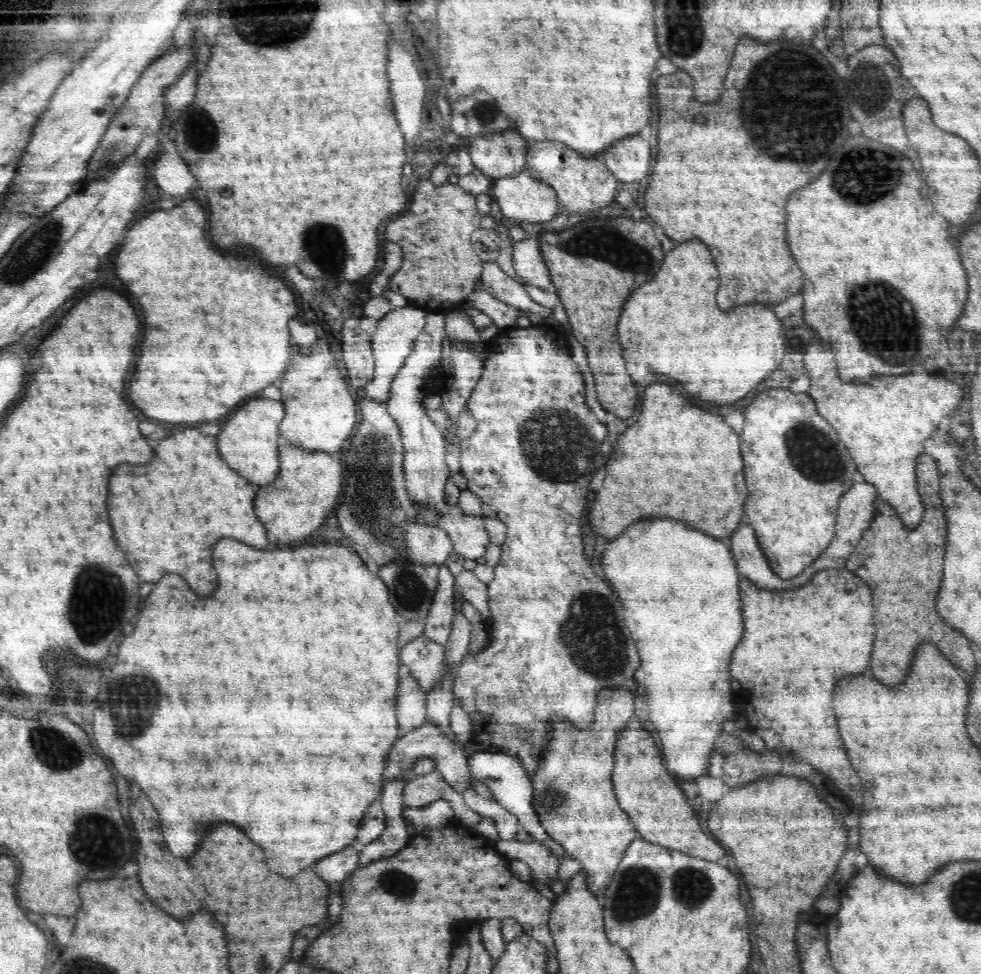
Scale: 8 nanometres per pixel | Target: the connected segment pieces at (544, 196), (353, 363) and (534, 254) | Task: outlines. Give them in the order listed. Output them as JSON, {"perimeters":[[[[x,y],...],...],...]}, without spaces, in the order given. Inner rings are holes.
{"perimeters":[[[[525,169],[517,174],[498,178],[491,186],[490,195],[498,203],[502,214],[511,224],[542,224],[554,220],[560,206],[555,190],[545,182],[540,182],[530,176],[529,170]]],[[[347,320],[342,326],[342,356],[354,389],[366,389],[374,378],[374,359],[370,336],[359,327],[358,320]]],[[[526,238],[513,246],[513,265],[525,286],[551,288],[550,273],[539,247],[538,238]]]]}

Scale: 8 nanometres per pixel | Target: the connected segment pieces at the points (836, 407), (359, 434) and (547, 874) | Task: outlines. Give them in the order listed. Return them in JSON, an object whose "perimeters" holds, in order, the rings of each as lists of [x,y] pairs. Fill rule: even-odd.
{"perimeters":[[[[817,336],[807,344],[803,362],[805,372],[811,380],[808,394],[814,399],[818,413],[834,426],[842,444],[846,444],[850,456],[854,458],[858,466],[858,472],[864,476],[864,481],[874,485],[877,496],[896,509],[904,527],[916,528],[921,524],[925,512],[921,496],[917,491],[917,458],[924,454],[924,442],[933,437],[942,418],[944,416],[952,418],[954,410],[958,410],[964,398],[964,392],[960,386],[946,380],[943,373],[928,370],[922,370],[922,374],[912,374],[912,376],[908,374],[908,376],[898,376],[898,378],[882,376],[874,380],[870,386],[844,383],[839,377],[835,360],[830,356],[832,352],[828,346],[828,342],[822,342]]],[[[369,397],[361,398],[359,406],[360,414],[362,414],[360,425],[355,428],[354,435],[341,452],[346,470],[343,472],[341,500],[336,506],[340,528],[344,531],[347,540],[352,540],[356,546],[362,546],[379,568],[396,557],[402,557],[416,565],[444,564],[455,550],[448,533],[442,527],[428,526],[425,522],[418,522],[419,518],[413,507],[413,501],[406,490],[403,467],[405,448],[397,422],[390,416],[387,405],[383,401]]],[[[502,840],[495,842],[495,849],[508,859],[516,859],[531,868],[532,876],[542,882],[542,888],[548,887],[548,880],[558,876],[560,866],[558,859],[551,853],[551,848],[533,840],[531,843],[518,840]]]]}

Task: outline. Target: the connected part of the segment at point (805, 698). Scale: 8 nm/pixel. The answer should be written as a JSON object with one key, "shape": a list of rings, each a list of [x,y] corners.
{"shape":[[[828,568],[816,574],[810,584],[798,590],[756,590],[753,582],[740,576],[740,596],[742,610],[744,610],[744,636],[732,654],[729,666],[731,677],[748,692],[748,702],[752,706],[766,706],[754,708],[758,714],[766,716],[762,722],[762,739],[765,740],[767,750],[778,752],[792,752],[798,754],[794,760],[812,764],[818,772],[822,772],[838,790],[856,790],[854,794],[848,792],[846,796],[856,796],[854,804],[862,804],[862,794],[858,790],[860,780],[858,774],[852,770],[844,744],[840,742],[840,730],[834,716],[834,686],[838,680],[864,674],[870,666],[872,656],[872,642],[874,642],[874,614],[870,587],[856,574],[850,574],[846,568]]]}

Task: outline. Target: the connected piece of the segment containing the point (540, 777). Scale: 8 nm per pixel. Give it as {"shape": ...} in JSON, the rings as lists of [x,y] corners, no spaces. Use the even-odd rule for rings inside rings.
{"shape":[[[620,687],[620,690],[604,690],[598,694],[598,708],[594,710],[594,722],[585,730],[578,729],[571,722],[558,722],[554,726],[554,740],[546,746],[538,770],[532,776],[534,788],[532,804],[540,824],[548,836],[554,839],[571,856],[578,860],[585,873],[589,891],[600,898],[612,882],[614,872],[622,861],[622,856],[630,842],[639,838],[632,819],[620,808],[613,790],[614,750],[619,733],[626,729],[630,718],[634,716],[634,694]]]}

